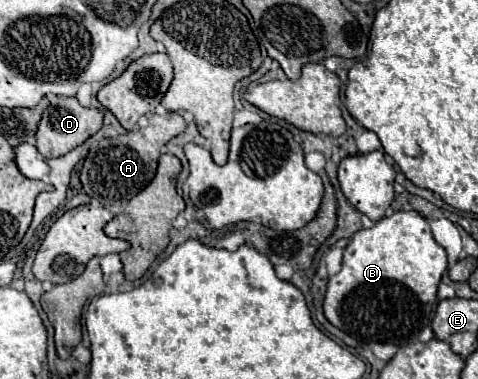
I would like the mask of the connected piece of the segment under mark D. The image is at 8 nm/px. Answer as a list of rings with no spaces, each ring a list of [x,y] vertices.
[[[60,97],[58,105],[56,107],[48,107],[42,115],[42,121],[40,121],[40,127],[36,131],[36,149],[46,157],[62,157],[66,155],[68,151],[72,151],[74,147],[82,145],[88,137],[92,137],[96,131],[100,131],[102,127],[102,121],[104,121],[104,115],[102,111],[98,109],[88,109],[88,107],[82,107],[78,103],[76,97]]]

